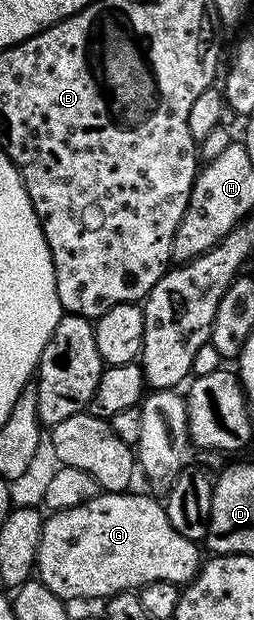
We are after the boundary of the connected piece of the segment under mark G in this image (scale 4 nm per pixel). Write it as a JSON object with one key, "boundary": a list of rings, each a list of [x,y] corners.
{"boundary":[[[103,491],[85,505],[44,518],[35,571],[57,597],[106,601],[122,591],[138,592],[153,581],[186,585],[194,579],[201,566],[200,544],[173,529],[166,506],[154,494],[131,494]]]}

